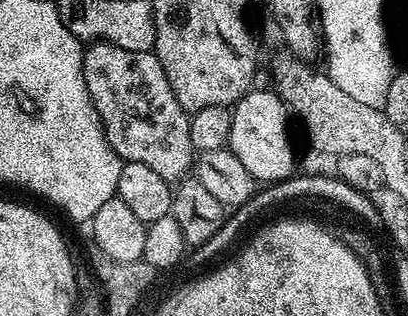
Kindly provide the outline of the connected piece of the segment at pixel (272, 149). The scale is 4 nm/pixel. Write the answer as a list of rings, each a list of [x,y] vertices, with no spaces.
[[[252,88],[231,109],[233,127],[229,131],[227,144],[241,159],[242,165],[259,183],[278,183],[292,176],[295,169],[295,149],[291,146],[291,125],[287,122],[289,110],[270,88]]]

